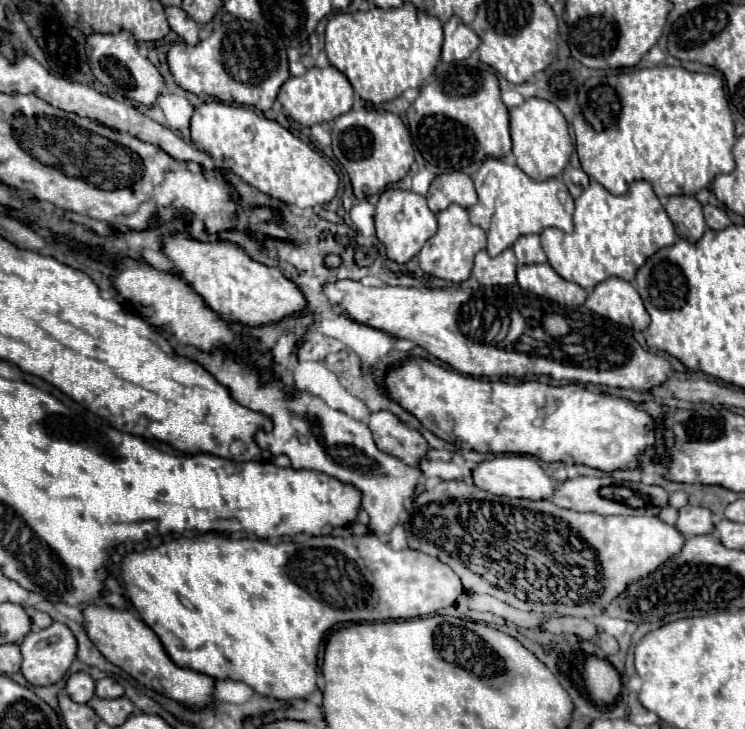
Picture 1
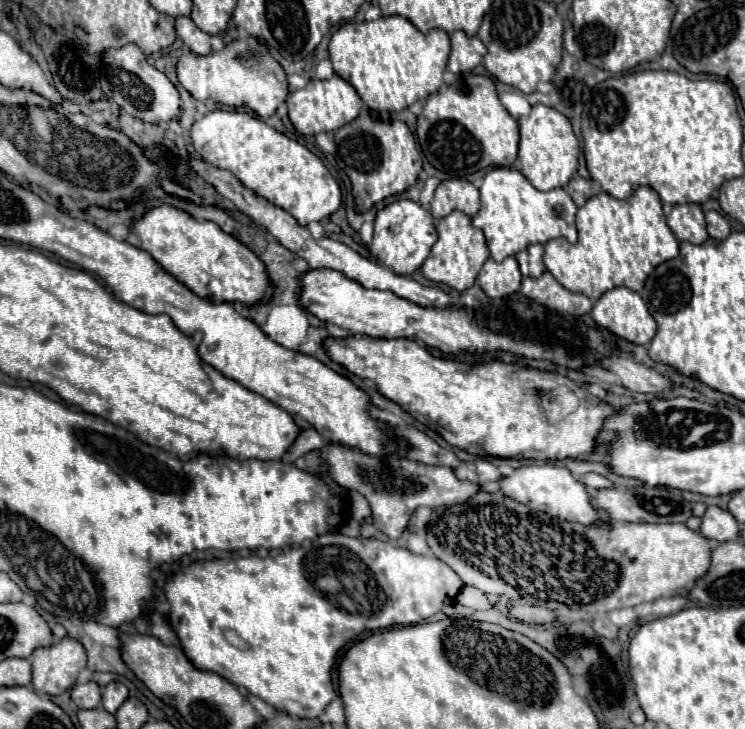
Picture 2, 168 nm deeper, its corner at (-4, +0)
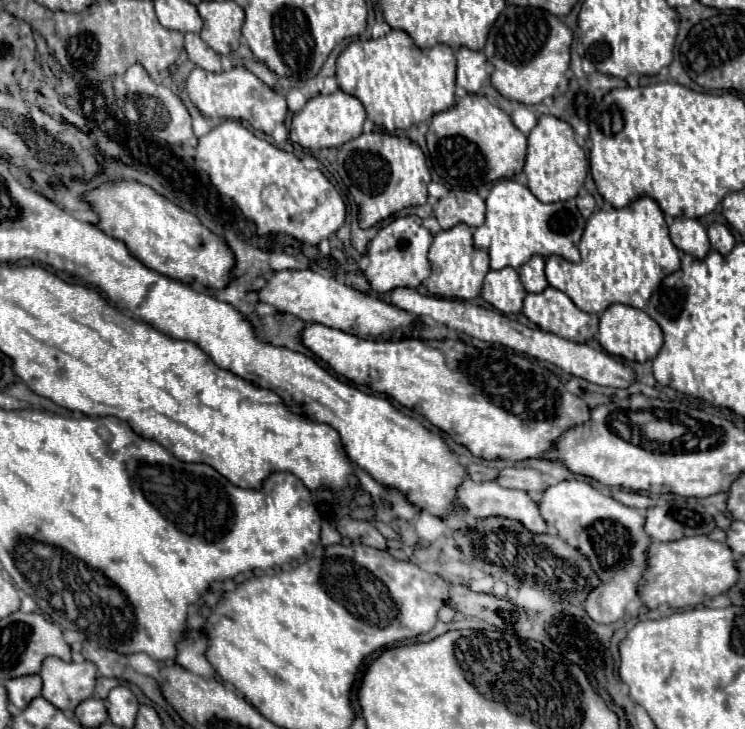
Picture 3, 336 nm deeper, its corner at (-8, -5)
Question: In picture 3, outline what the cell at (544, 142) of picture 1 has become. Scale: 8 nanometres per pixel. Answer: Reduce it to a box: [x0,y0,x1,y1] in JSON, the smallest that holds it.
[523,115,588,203]

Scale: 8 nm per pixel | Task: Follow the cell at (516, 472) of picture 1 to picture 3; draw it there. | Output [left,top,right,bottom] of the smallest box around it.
[538,481,652,623]

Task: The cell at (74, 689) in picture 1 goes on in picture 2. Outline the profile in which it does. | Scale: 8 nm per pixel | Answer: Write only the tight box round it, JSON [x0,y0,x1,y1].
[72,682,100,708]

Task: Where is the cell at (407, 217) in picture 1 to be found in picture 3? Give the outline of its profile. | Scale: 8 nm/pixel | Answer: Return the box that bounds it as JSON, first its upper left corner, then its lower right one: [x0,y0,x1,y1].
[364,215,432,293]

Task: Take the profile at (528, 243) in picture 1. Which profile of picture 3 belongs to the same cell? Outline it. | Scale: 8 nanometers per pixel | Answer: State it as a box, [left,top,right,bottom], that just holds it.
[518,257,548,293]

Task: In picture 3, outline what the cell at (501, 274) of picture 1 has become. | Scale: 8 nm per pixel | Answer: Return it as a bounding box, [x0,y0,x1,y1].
[482,267,526,315]

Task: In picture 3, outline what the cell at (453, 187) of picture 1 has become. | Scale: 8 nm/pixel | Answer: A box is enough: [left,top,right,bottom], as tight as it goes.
[434,191,486,229]

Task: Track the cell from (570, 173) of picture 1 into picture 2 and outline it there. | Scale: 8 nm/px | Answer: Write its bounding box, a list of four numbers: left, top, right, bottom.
[566,176,592,206]

